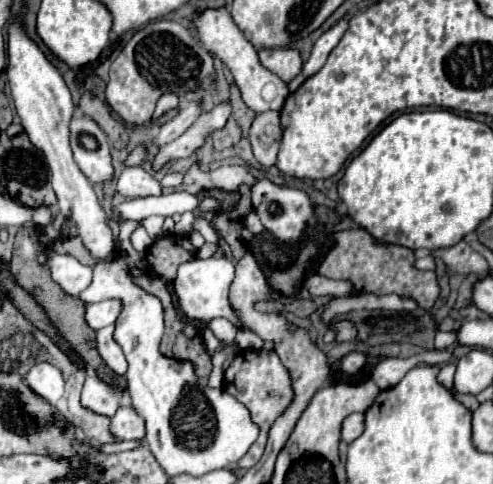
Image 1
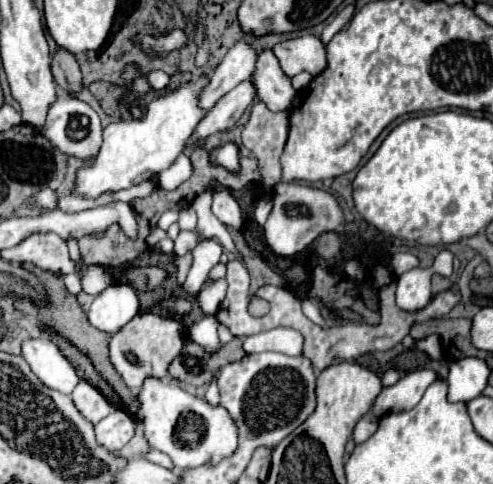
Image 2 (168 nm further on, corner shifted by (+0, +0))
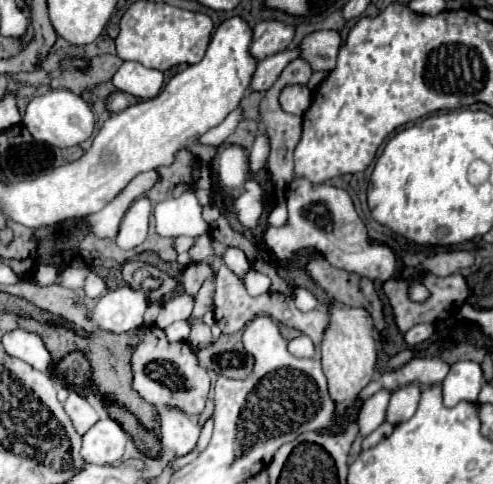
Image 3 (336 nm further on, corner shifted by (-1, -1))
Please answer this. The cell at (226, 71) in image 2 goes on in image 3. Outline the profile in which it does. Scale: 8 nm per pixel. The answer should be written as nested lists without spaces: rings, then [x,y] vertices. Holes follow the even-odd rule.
[[[264,20],[254,28],[252,56],[256,56],[256,60],[264,60],[264,56],[272,56],[272,52],[282,52],[290,46],[292,38],[294,26],[280,20]]]

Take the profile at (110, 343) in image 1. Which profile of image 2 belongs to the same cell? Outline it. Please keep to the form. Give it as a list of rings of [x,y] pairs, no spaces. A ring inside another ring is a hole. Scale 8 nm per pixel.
[[[139,311],[127,325],[123,325],[119,331],[111,335],[109,341],[109,357],[121,379],[127,383],[129,389],[137,391],[147,375],[165,377],[167,365],[173,357],[181,353],[185,341],[185,325],[171,319],[171,317],[159,317],[153,313]],[[179,345],[179,351],[177,351]]]

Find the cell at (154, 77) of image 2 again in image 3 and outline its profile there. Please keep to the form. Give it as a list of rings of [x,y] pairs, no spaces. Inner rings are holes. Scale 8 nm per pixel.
[[[124,62],[114,74],[112,84],[116,90],[132,94],[139,100],[150,100],[160,92],[164,76],[158,70],[144,68],[138,62]]]

